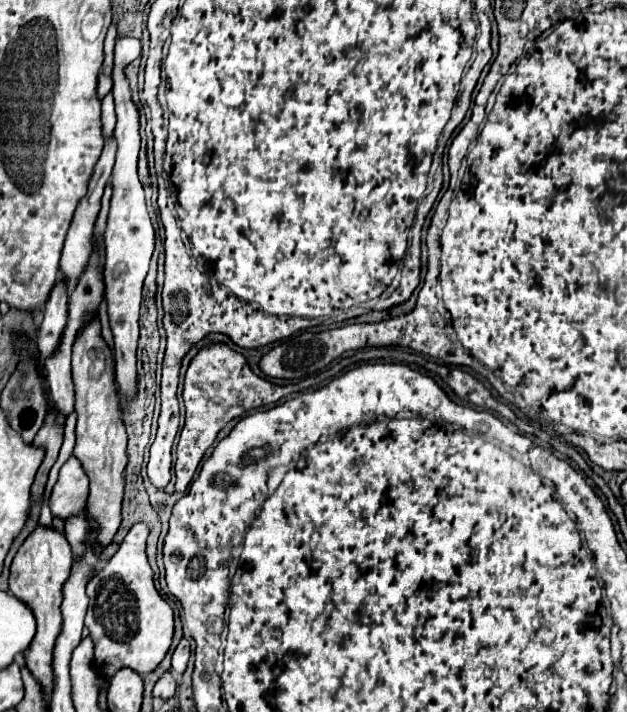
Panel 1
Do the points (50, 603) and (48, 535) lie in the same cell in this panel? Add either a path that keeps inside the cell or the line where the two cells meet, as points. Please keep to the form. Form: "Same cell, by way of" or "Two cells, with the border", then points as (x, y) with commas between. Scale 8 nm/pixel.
Same cell, by way of (42, 585), (56, 556)

